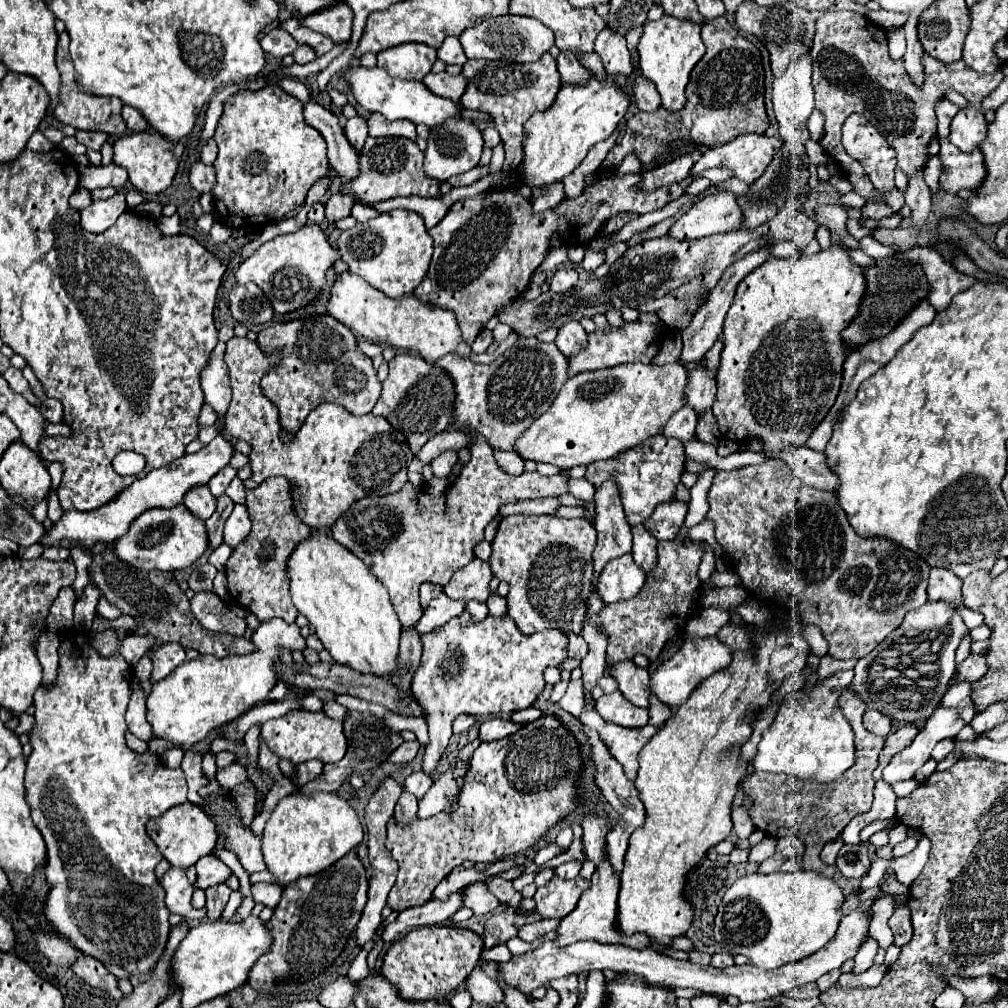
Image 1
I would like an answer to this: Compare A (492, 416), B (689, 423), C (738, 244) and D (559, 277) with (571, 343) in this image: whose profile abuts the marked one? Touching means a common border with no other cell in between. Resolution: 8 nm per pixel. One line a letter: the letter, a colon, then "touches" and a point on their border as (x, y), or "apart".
A: touches (560, 351)
B: apart
C: touches (568, 321)
D: apart

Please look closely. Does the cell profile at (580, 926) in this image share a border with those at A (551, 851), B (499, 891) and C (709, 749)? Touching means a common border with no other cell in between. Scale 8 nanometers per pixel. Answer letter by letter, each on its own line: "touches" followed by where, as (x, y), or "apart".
A: apart
B: apart
C: touches (616, 917)

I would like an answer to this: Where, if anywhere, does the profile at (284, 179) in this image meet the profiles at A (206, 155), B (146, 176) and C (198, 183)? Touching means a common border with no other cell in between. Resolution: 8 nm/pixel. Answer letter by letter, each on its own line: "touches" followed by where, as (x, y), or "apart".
A: touches (217, 149)
B: apart
C: touches (214, 178)

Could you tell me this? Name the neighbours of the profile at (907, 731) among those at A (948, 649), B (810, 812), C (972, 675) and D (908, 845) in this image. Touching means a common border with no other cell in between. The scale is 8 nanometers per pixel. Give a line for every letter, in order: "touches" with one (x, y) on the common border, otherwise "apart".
A: touches (909, 723)
B: touches (878, 759)
C: apart
D: apart

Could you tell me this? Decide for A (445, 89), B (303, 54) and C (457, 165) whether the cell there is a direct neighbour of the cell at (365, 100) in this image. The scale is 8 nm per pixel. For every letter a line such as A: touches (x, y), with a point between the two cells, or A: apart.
A: touches (438, 95)
B: apart
C: touches (445, 120)

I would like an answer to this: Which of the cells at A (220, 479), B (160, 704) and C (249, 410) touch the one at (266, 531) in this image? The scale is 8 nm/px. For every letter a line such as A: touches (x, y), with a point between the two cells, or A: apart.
A: apart
B: touches (281, 619)
C: touches (290, 496)

